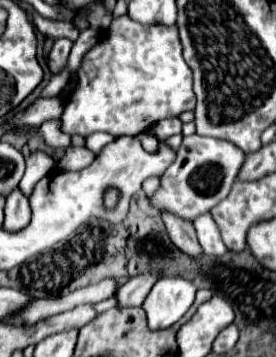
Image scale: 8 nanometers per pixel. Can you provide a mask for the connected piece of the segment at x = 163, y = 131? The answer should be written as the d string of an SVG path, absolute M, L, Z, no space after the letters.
M167 118L167 120L159 120L159 124L153 124L151 130L155 132L155 136L159 140L167 140L169 136L181 134L181 126L183 126L183 122L179 118Z

